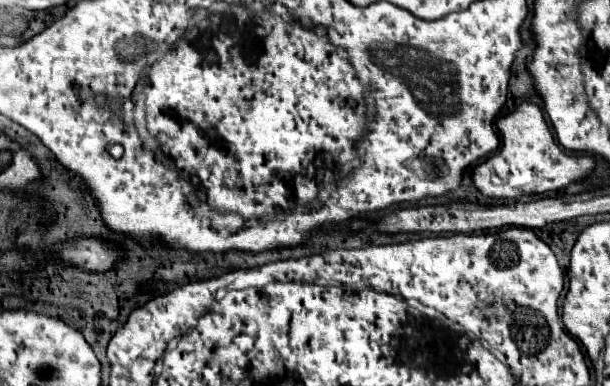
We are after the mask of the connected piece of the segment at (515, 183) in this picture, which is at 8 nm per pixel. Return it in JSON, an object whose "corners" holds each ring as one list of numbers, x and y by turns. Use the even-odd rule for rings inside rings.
{"corners":[[521,104,511,114,497,120,497,128,503,136,501,150,487,162,479,164,473,172,475,186,485,196,515,198,523,194,541,194,547,190,567,188,571,182,583,180,593,168,591,156,571,156,551,136,541,110,535,104]]}

